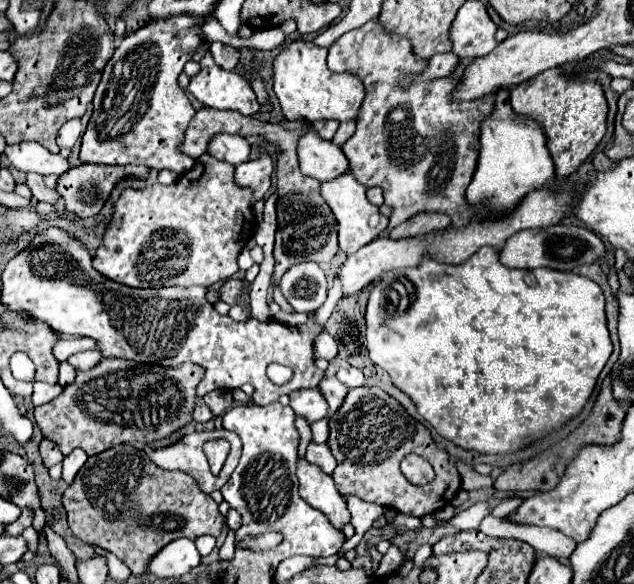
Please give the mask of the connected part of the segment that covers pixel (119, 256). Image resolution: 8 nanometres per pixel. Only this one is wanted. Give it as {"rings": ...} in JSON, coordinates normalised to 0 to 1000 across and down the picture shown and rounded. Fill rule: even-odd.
{"rings":[[[325,262],[274,317],[196,324],[177,351],[177,375],[145,454],[164,474],[202,491],[331,491],[375,464],[372,440],[401,396],[397,324],[375,320],[369,286]],[[274,406],[278,420],[265,416]]]}

